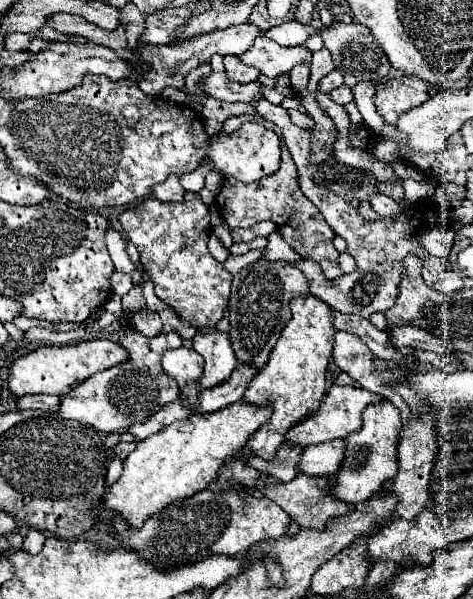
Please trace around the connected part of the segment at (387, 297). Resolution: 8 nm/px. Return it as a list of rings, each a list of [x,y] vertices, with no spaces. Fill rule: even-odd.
[[[265,98],[255,100],[255,104],[251,104],[251,106],[257,110],[257,114],[261,118],[265,118],[265,120],[269,120],[269,122],[273,122],[273,124],[277,124],[281,128],[285,144],[287,144],[287,148],[289,148],[295,164],[297,164],[297,170],[299,170],[299,184],[301,184],[303,194],[319,208],[319,212],[323,214],[323,218],[327,220],[327,224],[331,226],[334,232],[345,238],[347,252],[357,262],[357,270],[355,272],[345,274],[345,276],[335,278],[335,280],[325,278],[315,260],[305,258],[305,260],[293,264],[293,266],[299,266],[301,272],[307,276],[309,292],[313,296],[317,296],[319,300],[323,300],[325,304],[329,304],[335,312],[355,314],[355,316],[361,316],[361,318],[369,318],[375,312],[385,312],[387,308],[391,308],[395,304],[395,296],[397,296],[397,288],[399,288],[399,280],[401,280],[401,272],[403,272],[401,260],[407,254],[411,254],[411,252],[421,256],[421,250],[417,246],[417,236],[421,234],[417,204],[405,206],[399,220],[387,220],[387,218],[379,218],[377,222],[363,220],[359,216],[359,212],[357,212],[357,206],[359,206],[361,200],[371,198],[371,196],[377,194],[375,176],[371,176],[365,186],[353,188],[353,192],[351,192],[351,188],[347,184],[343,184],[343,180],[329,184],[331,188],[339,188],[337,192],[329,192],[327,188],[319,188],[313,182],[313,174],[315,174],[315,170],[319,166],[313,166],[309,162],[309,152],[311,152],[311,134],[309,134],[309,130],[303,130],[303,128],[295,126],[289,120],[289,114],[287,114],[285,108],[275,106],[275,104],[267,102]]]

